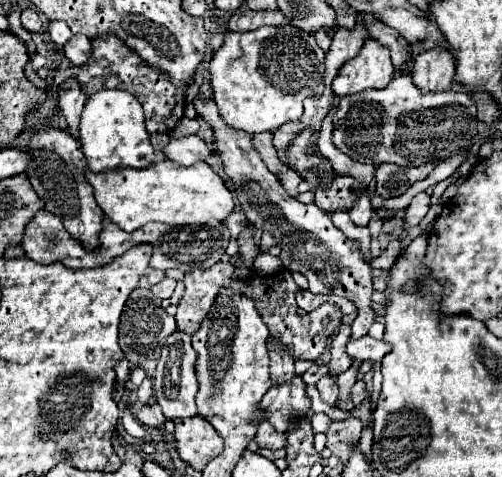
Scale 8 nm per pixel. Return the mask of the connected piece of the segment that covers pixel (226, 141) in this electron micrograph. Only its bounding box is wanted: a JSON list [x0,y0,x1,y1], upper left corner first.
[194,97,376,339]

